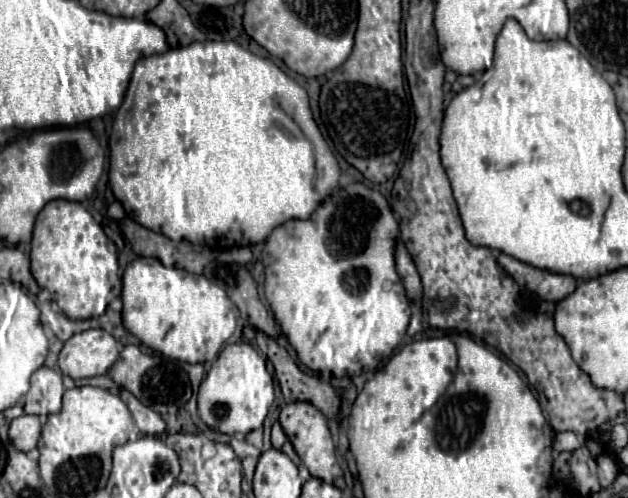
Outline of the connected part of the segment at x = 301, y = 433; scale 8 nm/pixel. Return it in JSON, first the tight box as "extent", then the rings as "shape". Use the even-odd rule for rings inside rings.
{"extent":[279,402,337,482],"shape":[[[291,402],[281,410],[279,422],[281,422],[283,432],[291,440],[295,452],[299,454],[303,464],[309,468],[311,476],[321,478],[325,482],[333,482],[331,468],[333,468],[335,460],[337,460],[337,454],[335,454],[335,444],[333,444],[331,430],[327,426],[327,418],[315,406],[311,406],[309,402]]]}

